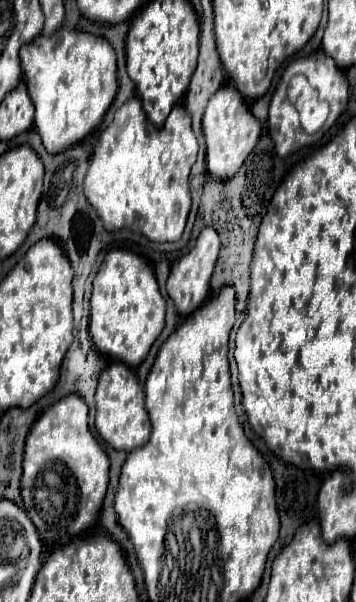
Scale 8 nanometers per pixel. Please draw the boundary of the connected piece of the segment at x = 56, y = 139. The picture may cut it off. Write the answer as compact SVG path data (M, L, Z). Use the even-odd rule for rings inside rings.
M65 26L50 37L40 34L38 39L22 47L20 51L22 59L22 71L24 71L24 83L28 87L28 95L36 107L34 113L34 127L42 137L42 143L48 153L56 155L72 145L78 145L86 135L90 135L104 119L106 111L110 109L116 91L116 53L112 45L103 37L80 30L69 29Z

